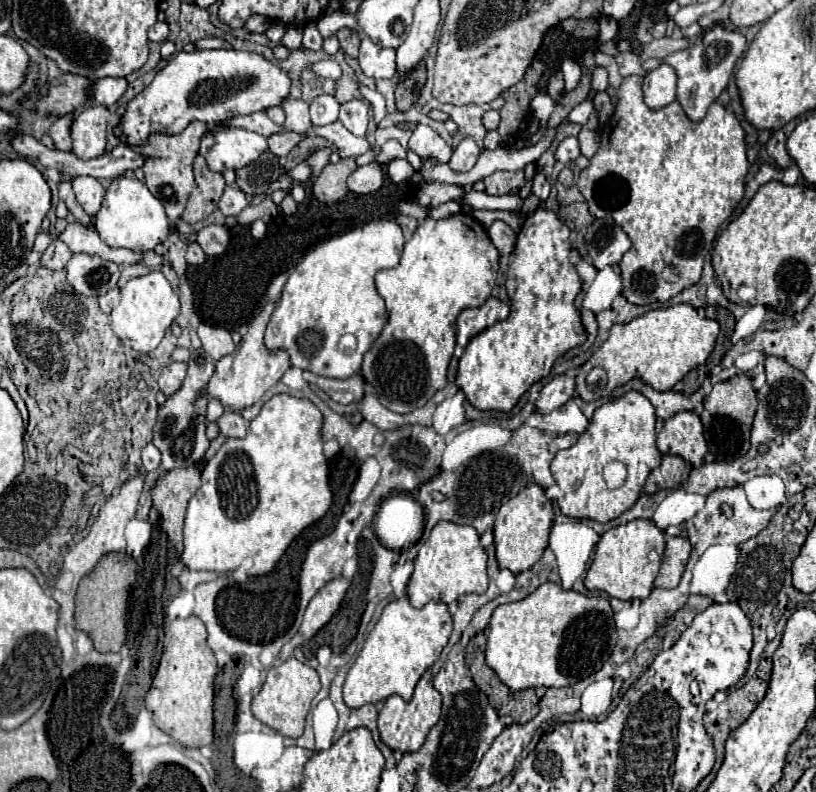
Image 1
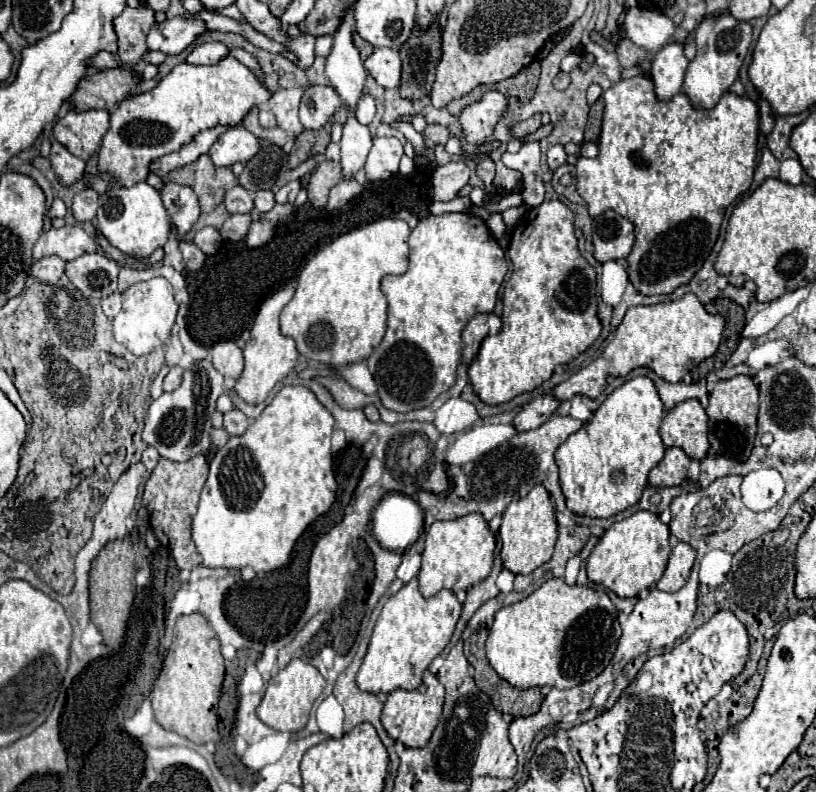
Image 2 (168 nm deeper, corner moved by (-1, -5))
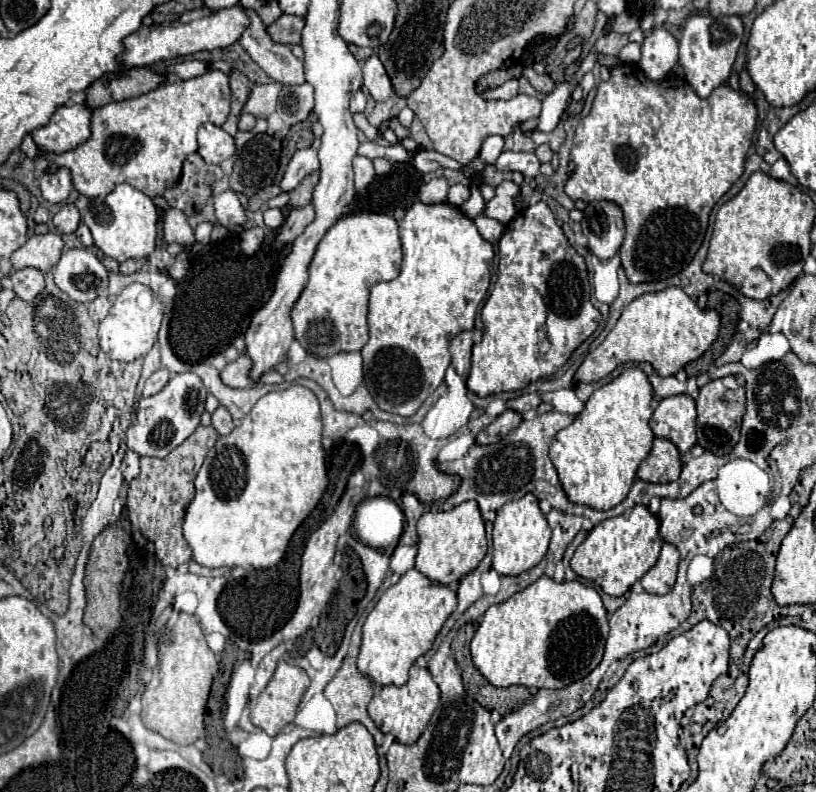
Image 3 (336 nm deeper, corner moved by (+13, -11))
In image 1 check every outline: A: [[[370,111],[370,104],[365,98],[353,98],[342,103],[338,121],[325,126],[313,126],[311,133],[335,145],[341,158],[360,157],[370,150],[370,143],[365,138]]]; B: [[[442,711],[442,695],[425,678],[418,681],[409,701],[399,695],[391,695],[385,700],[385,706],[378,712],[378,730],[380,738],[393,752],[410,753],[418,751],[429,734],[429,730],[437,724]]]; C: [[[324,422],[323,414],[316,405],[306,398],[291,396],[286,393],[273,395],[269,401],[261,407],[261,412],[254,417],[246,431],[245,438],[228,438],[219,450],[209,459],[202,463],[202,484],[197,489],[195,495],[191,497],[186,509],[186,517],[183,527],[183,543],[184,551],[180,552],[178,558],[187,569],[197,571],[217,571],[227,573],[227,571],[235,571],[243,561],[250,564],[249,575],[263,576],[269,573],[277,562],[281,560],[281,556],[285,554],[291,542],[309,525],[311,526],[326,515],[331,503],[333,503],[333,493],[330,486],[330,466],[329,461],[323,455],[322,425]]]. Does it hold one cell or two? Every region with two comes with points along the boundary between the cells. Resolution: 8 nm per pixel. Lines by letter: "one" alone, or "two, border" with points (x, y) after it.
A: two, border (338, 119), (356, 136), (364, 136)
B: one
C: one

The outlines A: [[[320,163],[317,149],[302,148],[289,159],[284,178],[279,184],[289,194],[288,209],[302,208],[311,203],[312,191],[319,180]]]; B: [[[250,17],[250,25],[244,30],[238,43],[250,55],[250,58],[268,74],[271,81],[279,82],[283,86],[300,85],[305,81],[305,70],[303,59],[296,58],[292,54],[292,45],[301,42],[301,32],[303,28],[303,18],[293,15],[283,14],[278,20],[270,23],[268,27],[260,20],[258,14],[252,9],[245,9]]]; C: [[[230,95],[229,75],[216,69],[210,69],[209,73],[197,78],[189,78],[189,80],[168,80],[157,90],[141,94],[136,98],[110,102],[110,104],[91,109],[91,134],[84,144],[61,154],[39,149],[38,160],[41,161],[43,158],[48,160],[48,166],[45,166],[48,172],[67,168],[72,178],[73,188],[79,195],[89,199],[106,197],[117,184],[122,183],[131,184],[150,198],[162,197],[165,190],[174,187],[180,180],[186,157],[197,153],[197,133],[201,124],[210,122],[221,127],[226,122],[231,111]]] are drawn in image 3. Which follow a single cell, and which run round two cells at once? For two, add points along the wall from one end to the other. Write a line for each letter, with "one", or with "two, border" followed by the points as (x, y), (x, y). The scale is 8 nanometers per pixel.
A: two, border (318, 171), (312, 171), (290, 191), (286, 192)
B: two, border (266, 27), (266, 33), (274, 41), (290, 47)
C: one

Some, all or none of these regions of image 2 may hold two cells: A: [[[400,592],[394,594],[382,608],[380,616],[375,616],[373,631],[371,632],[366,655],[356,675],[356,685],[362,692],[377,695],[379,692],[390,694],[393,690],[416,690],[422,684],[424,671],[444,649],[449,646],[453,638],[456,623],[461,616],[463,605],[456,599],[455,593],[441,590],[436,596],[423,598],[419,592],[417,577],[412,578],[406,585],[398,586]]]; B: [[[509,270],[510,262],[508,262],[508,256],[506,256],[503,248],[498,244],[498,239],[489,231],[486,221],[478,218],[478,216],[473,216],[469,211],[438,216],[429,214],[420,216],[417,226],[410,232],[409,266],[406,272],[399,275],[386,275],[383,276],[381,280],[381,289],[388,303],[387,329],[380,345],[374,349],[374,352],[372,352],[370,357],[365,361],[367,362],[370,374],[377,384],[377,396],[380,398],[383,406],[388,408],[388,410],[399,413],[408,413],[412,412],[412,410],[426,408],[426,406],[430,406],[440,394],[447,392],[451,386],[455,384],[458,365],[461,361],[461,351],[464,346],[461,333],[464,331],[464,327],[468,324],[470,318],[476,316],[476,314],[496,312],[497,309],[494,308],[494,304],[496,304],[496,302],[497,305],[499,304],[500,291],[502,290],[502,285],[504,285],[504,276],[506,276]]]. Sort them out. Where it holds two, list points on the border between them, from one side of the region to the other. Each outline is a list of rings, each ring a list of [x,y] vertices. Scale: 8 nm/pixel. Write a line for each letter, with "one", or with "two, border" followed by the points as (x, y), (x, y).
A: one
B: one

